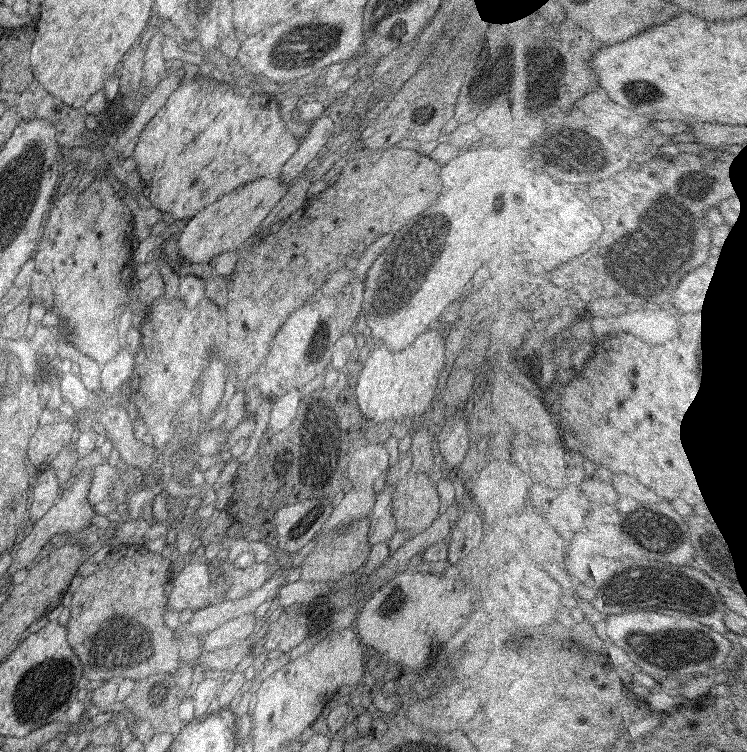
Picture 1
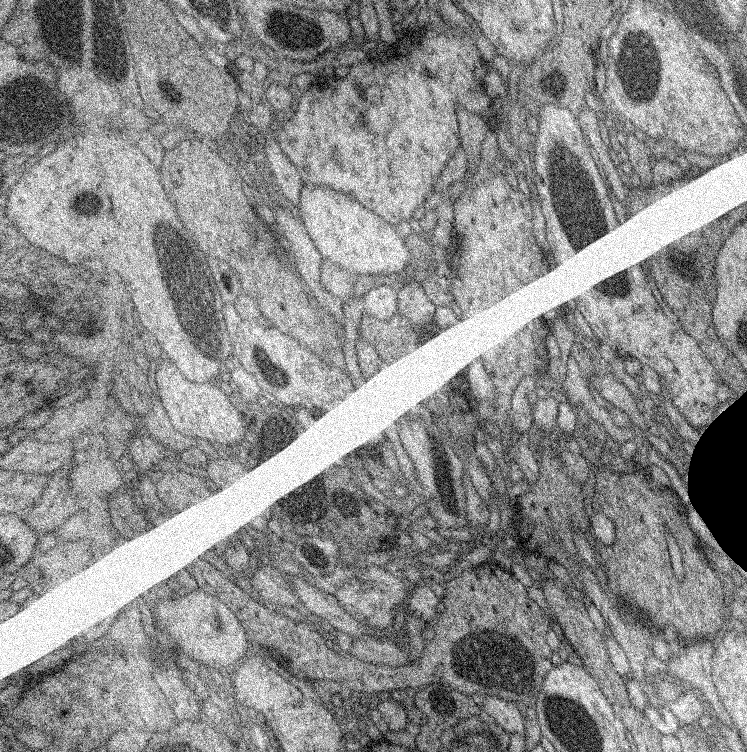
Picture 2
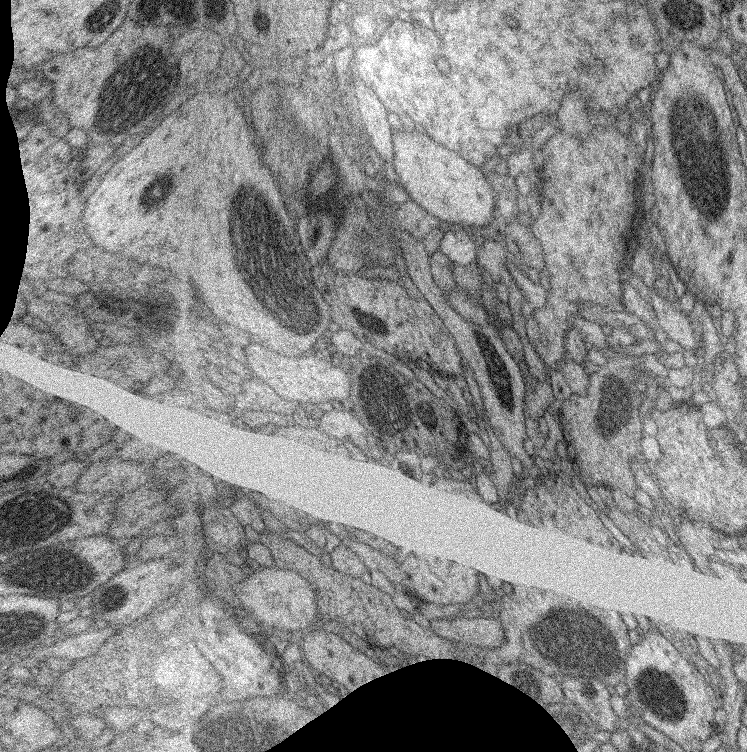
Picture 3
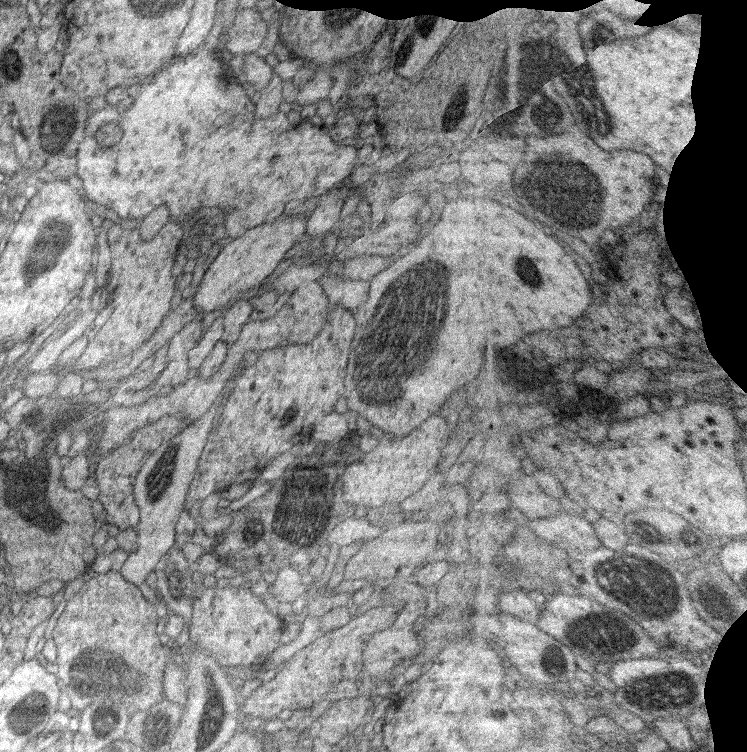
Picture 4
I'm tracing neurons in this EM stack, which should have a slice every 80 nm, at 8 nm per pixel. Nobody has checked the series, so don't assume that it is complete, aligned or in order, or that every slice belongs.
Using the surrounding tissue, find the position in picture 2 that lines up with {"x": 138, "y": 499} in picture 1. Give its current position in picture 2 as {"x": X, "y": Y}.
{"x": 493, "y": 529}

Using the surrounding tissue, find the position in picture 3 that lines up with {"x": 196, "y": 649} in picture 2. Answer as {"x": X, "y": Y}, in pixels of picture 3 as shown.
{"x": 267, "y": 623}

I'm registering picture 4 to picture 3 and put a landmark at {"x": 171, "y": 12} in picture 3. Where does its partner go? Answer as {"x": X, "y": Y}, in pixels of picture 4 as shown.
{"x": 514, "y": 120}

